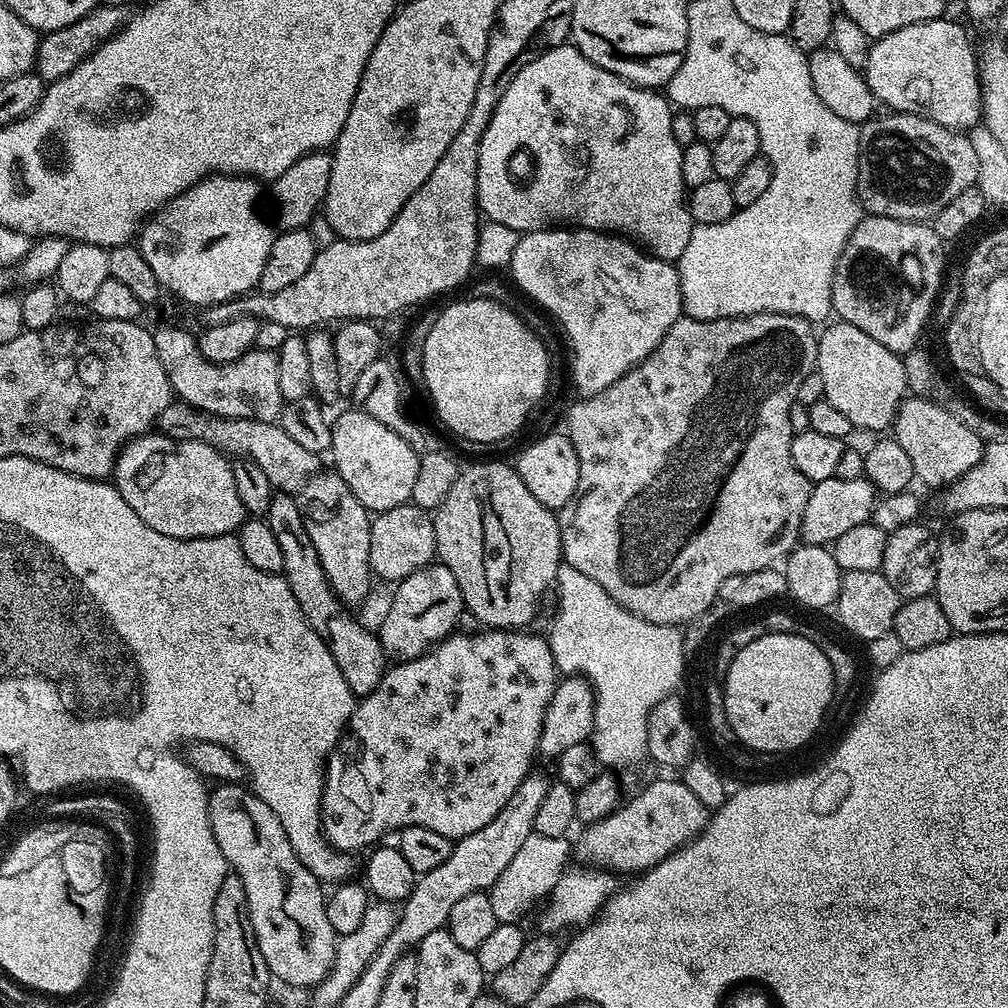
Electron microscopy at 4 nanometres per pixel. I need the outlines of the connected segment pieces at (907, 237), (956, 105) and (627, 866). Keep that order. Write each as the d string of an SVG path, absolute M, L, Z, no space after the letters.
M865 215L836 263L832 283L833 313L843 323L866 330L866 334L870 334L874 342L882 342L886 350L908 353L921 343L920 335L932 312L935 288L940 284L940 272L936 268L922 269L920 284L924 289L915 292L904 285L900 277L900 263L907 256L924 256L931 248L941 247L941 244L938 234L927 223Z
M949 18L918 22L910 26L902 26L881 40L871 41L868 49L868 60L864 63L864 81L870 86L877 101L884 104L885 109L896 114L921 116L927 120L938 122L938 126L953 128L956 132L967 133L968 128L979 125L982 120L980 106L980 66L978 52L972 49L972 40L968 32L960 24L955 24Z
M683 779L656 780L648 784L633 800L626 799L622 806L608 816L587 825L584 833L574 840L574 856L584 866L591 866L613 874L620 872L632 872L631 874L643 874L658 862L665 860L670 854L674 854L684 844L689 844L694 837L699 836L702 829L708 825L710 810L694 798L690 790L686 790Z

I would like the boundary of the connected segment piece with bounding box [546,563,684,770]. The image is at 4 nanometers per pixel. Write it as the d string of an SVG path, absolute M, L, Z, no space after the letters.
M561 563L556 575L556 584L558 585L555 589L555 592L557 591L556 617L552 620L552 633L547 633L546 639L554 654L557 673L583 676L592 684L596 694L596 709L594 710L590 743L596 751L597 761L601 765L609 764L607 767L612 770L617 770L616 768L622 767L623 764L636 764L640 759L645 759L648 756L648 719L654 706L658 706L658 702L662 702L667 696L673 695L677 691L676 687L679 686L680 679L684 676L684 636L680 633L683 631L671 624L655 624L654 622L646 622L641 616L635 616L630 610L618 606L618 602L614 602L614 598L610 598L610 594L606 594L606 590L602 590L602 586L598 586L598 582L594 582L594 578L586 578L586 574L574 570L574 566L569 564Z

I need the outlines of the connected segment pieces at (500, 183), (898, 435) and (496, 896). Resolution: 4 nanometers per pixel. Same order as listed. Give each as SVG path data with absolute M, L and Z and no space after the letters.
M565 42L543 52L534 58L534 62L530 62L530 66L522 66L514 82L506 86L506 94L502 94L490 118L490 126L486 126L486 134L482 134L482 146L478 150L478 202L481 213L491 223L506 226L517 234L543 232L565 226L573 229L589 228L592 232L606 232L621 237L639 246L648 255L657 256L659 260L679 261L682 250L686 250L686 242L690 242L694 225L682 182L682 145L674 138L673 115L674 108L667 95L650 88L637 88L610 70L602 70L602 66L590 62L590 58L586 58L571 43Z
M909 395L901 400L890 432L898 446L906 450L910 466L914 466L915 479L928 488L943 489L978 463L984 453L985 441L980 440L970 426L962 426L942 405L920 396Z
M532 833L525 844L514 856L513 861L499 875L498 880L489 888L497 923L519 923L536 904L551 895L552 888L558 882L567 867L567 860L572 854L572 844L567 837L549 838L546 835Z

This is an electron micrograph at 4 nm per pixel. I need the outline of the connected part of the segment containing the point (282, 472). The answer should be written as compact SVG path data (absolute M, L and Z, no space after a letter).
M173 402L166 406L166 410L162 410L158 428L163 435L169 436L171 440L201 440L207 444L214 445L218 451L227 454L229 457L252 460L257 466L261 467L266 474L266 478L270 478L273 489L279 490L284 494L299 493L304 484L312 476L316 475L321 467L321 457L317 453L305 450L303 446L298 446L298 442L294 442L294 438L290 438L290 434L286 434L286 430L282 430L279 423L276 422L235 420L225 416L211 416L208 412L199 412L197 408L191 408L189 404Z

